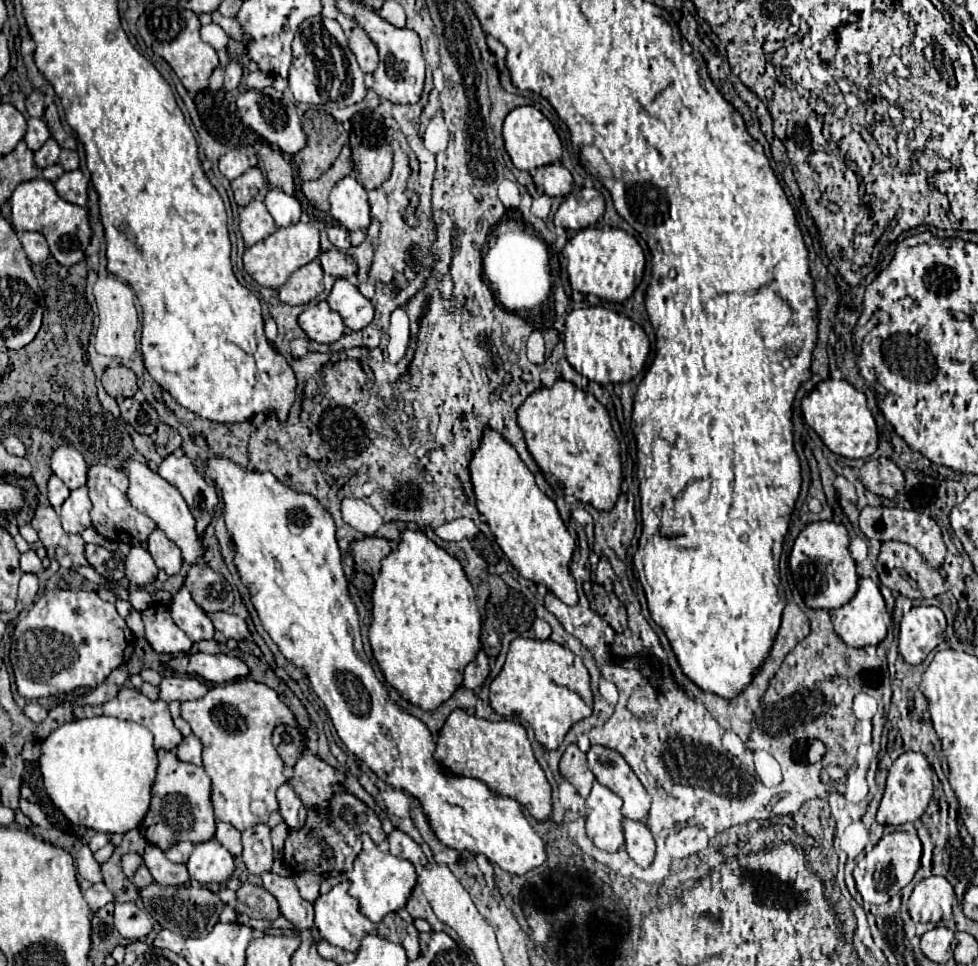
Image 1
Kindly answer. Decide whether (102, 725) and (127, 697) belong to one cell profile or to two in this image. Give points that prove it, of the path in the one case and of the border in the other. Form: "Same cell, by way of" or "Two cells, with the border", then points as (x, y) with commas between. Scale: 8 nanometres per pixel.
Two cells, with the border (77, 719), (111, 716), (118, 718), (118, 720), (136, 722), (136, 724), (144, 726), (144, 728), (147, 728), (152, 733), (153, 745), (157, 751)

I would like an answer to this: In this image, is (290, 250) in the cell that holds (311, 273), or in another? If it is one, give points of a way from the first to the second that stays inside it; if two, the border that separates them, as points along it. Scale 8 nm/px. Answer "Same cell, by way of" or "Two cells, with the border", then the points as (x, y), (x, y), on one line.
Two cells, with the border (278, 290), (284, 286), (288, 278), (298, 268), (317, 259)

